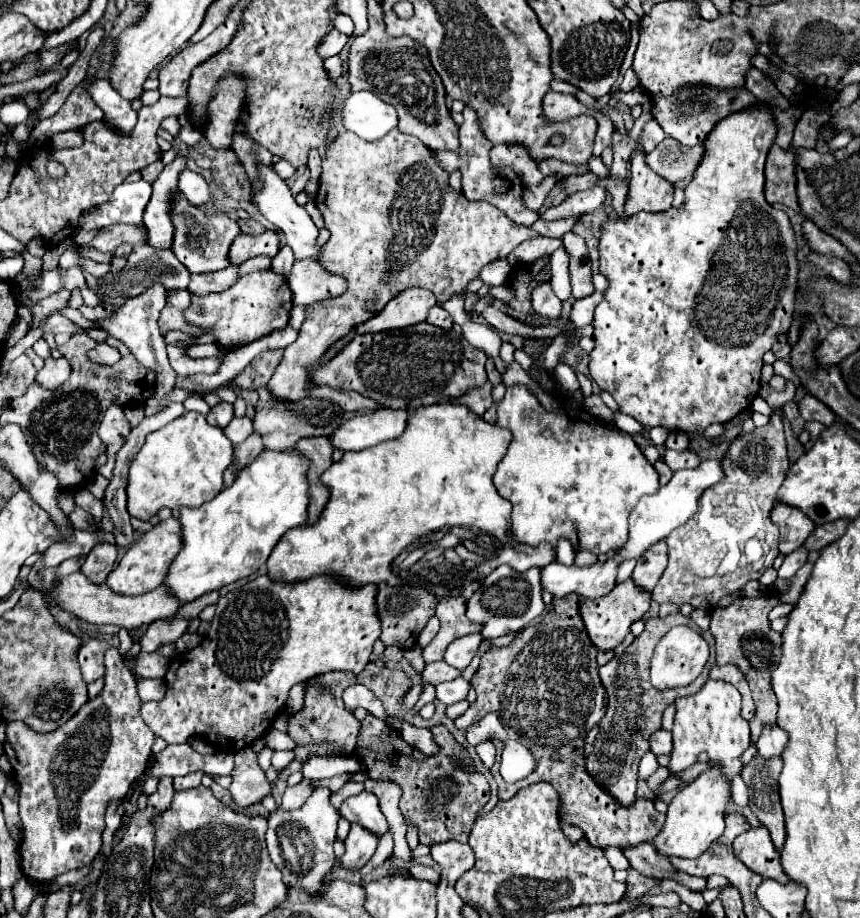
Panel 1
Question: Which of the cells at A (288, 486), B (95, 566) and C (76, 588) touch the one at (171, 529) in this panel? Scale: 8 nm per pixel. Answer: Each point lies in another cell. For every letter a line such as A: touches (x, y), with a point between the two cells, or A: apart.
A: touches (179, 551)
B: touches (109, 573)
C: touches (131, 595)

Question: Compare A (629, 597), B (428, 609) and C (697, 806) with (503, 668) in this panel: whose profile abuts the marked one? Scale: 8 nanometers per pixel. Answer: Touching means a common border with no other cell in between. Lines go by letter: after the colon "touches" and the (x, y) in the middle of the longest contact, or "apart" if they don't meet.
A: touches (585, 627)
B: apart
C: touches (661, 829)

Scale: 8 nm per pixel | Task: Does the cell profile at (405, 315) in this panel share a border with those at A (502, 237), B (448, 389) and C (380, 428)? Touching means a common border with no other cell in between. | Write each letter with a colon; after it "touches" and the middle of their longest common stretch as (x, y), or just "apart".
A: touches (395, 295)
B: touches (391, 329)
C: apart

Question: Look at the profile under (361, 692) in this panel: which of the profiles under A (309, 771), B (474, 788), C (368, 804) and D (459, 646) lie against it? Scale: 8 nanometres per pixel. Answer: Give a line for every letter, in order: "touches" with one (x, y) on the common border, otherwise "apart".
A: apart
B: touches (378, 717)
C: apart
D: apart

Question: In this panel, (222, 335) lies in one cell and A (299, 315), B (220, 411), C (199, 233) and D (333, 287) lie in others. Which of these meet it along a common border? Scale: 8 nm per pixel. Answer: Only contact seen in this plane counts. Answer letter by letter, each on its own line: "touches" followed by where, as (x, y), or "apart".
A: touches (289, 314)
B: apart
C: apart
D: touches (290, 290)

